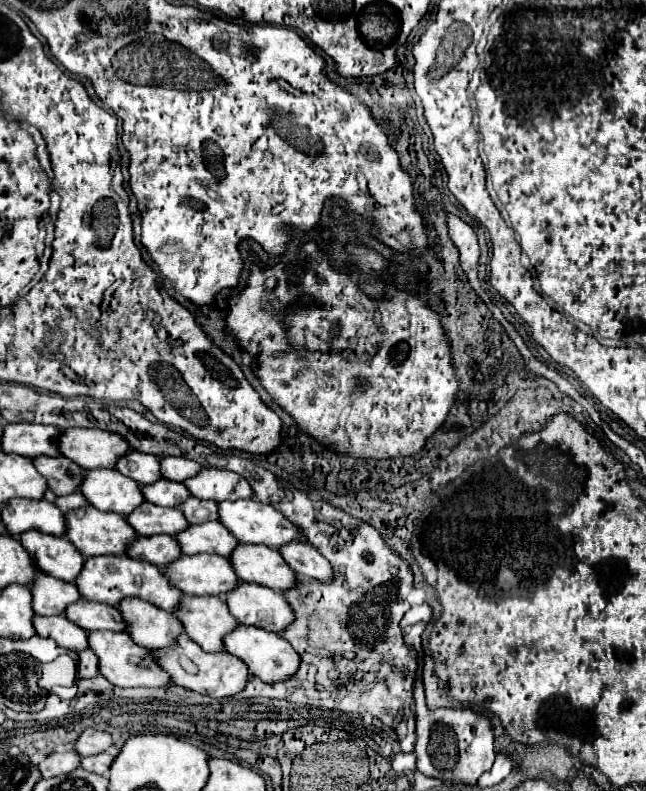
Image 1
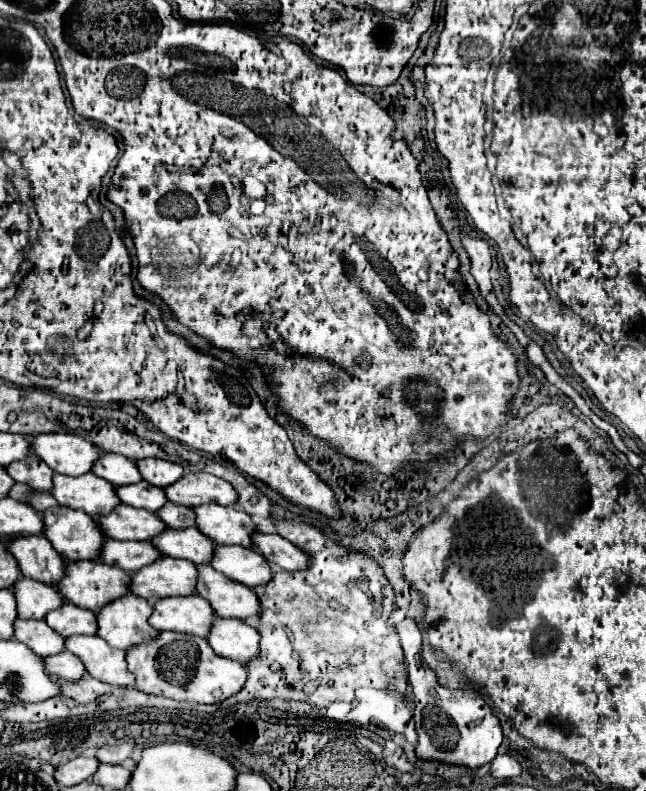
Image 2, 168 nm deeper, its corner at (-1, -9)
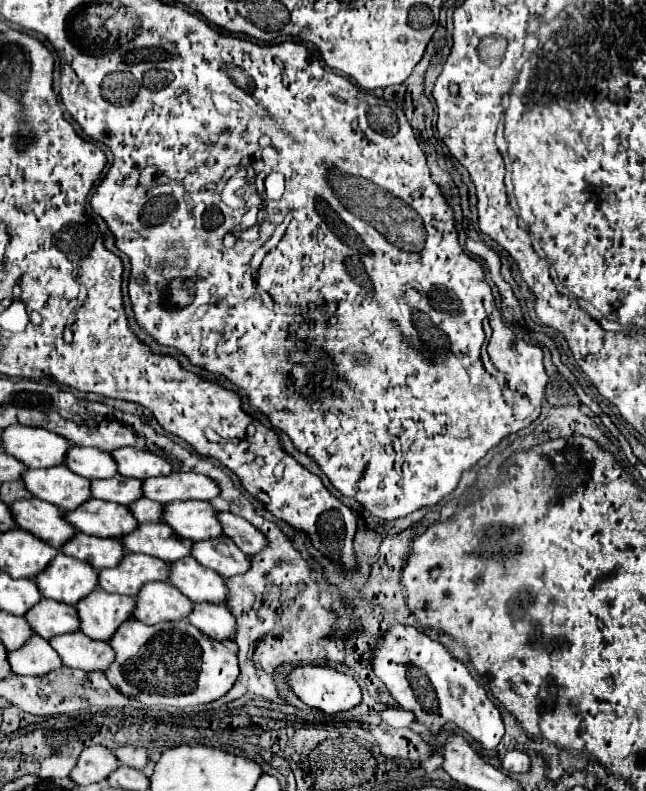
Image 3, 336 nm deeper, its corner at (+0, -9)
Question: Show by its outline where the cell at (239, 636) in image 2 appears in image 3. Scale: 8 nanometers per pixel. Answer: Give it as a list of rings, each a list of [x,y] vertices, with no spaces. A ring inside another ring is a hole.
[[[195,603],[189,623],[215,641],[231,639],[235,633],[235,617],[225,605],[215,603]]]

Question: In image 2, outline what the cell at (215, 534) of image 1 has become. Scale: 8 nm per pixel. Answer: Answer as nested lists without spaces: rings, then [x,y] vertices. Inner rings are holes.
[[[168,527],[164,533],[152,539],[152,543],[160,549],[162,555],[190,559],[194,563],[210,563],[216,547],[216,543],[212,543],[212,539],[208,539],[196,527],[188,527],[180,531]]]

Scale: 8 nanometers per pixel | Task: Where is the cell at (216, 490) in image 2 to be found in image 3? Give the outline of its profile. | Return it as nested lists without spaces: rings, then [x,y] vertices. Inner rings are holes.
[[[171,473],[165,477],[151,477],[143,481],[143,497],[161,505],[171,501],[201,499],[211,501],[219,495],[219,487],[199,473]]]

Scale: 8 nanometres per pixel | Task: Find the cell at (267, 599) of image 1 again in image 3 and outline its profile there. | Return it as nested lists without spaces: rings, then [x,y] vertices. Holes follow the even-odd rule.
[[[183,557],[171,563],[169,583],[193,603],[225,603],[227,599],[227,585],[223,577],[199,565],[193,557]]]

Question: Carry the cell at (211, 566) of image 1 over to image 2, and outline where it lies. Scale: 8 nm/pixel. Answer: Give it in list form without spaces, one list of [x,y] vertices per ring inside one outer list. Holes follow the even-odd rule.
[[[162,557],[132,575],[132,593],[144,599],[194,595],[196,575],[196,563],[186,559]]]

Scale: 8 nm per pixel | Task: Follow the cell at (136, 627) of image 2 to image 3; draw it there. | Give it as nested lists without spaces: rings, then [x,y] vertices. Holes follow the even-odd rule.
[[[95,589],[95,595],[81,599],[75,609],[79,611],[79,631],[91,639],[109,641],[117,627],[131,617],[135,597],[111,595],[103,589]]]

